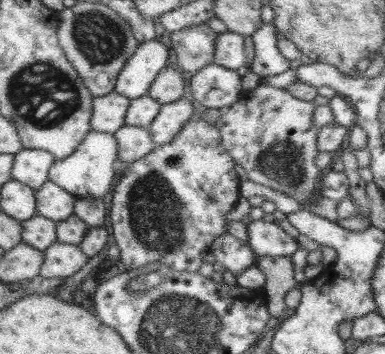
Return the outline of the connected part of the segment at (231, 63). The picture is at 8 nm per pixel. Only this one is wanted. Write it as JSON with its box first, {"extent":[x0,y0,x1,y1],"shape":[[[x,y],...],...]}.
{"extent":[213,30,246,70],"shape":[[[230,30],[217,34],[213,62],[233,70],[246,65],[245,42],[243,35]]]}

